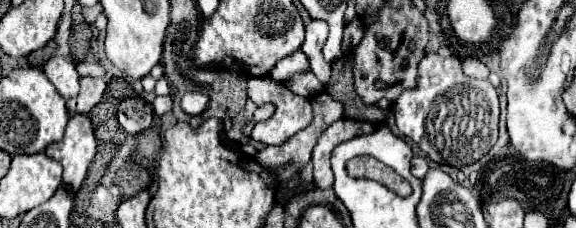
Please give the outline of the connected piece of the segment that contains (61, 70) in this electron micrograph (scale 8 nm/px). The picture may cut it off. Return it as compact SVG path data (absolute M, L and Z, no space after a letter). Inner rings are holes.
M52 57L44 63L44 73L46 77L50 79L50 83L56 85L56 91L64 97L64 99L70 99L70 97L76 97L78 95L78 71L76 71L76 63L72 59L66 59L66 57Z

